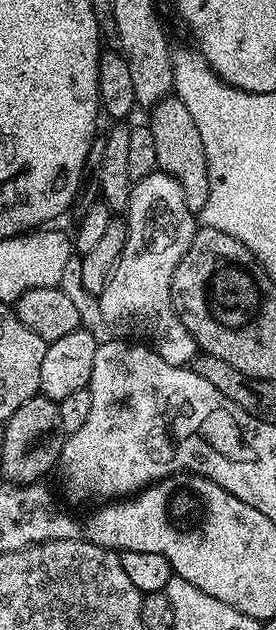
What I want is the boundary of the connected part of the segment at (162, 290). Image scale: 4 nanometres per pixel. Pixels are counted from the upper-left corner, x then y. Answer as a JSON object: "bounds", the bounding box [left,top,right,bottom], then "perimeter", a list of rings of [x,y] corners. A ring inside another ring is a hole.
{"bounds":[98,169,198,367],"perimeter":[[[152,169],[149,175],[144,175],[132,184],[130,201],[126,208],[128,236],[122,249],[122,257],[102,293],[98,296],[100,315],[104,323],[113,331],[113,336],[124,341],[135,341],[149,347],[162,361],[170,361],[170,365],[187,367],[198,354],[198,348],[190,329],[182,325],[178,313],[172,304],[172,278],[174,269],[178,269],[178,261],[190,249],[190,241],[198,230],[198,219],[186,205],[186,197],[182,197],[182,185],[174,177],[164,171]]]}

